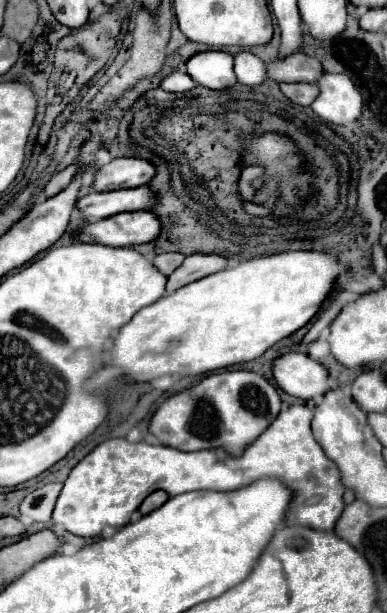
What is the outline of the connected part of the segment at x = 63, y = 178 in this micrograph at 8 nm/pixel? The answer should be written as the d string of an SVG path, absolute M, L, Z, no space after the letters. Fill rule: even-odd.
M72 164L72 166L68 166L68 168L64 168L62 172L56 172L56 174L50 178L50 182L44 186L42 196L44 196L44 198L50 198L50 196L58 194L62 188L66 188L66 186L68 186L70 178L72 178L78 170L80 170L80 168L78 168L76 164Z

